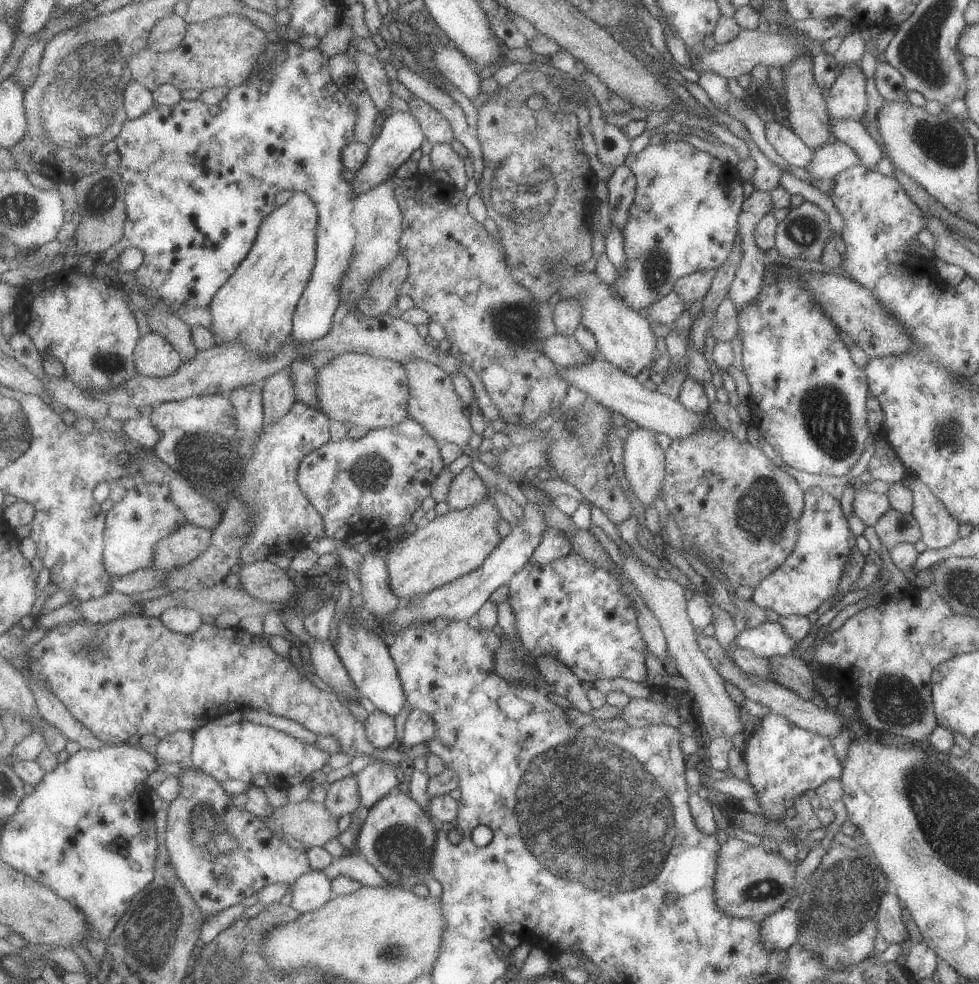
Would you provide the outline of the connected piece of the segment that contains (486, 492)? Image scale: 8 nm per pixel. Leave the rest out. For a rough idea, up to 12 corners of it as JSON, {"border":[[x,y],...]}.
{"border":[[472,466],[456,475],[447,501],[453,510],[484,502],[491,490]]}

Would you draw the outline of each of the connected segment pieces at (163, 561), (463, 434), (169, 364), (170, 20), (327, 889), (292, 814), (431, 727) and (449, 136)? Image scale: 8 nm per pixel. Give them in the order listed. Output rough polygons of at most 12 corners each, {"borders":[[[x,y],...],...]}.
{"borders":[[[194,523],[162,540],[156,569],[202,558],[214,531]],[[410,360],[411,416],[441,445],[474,432],[455,377]],[[160,333],[145,335],[136,350],[139,374],[166,378],[186,360]],[[175,13],[160,20],[149,47],[160,54],[180,48],[190,25]],[[324,871],[302,876],[292,905],[302,914],[322,910],[336,896]],[[308,799],[274,809],[266,826],[309,848],[343,833],[327,804]],[[412,708],[403,747],[414,748],[438,736],[429,712]],[[413,95],[411,112],[435,145],[456,140],[451,120]]]}

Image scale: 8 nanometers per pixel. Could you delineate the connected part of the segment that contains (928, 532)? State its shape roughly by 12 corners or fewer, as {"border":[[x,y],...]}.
{"border":[[908,472],[911,513],[928,549],[960,538],[961,524],[918,476]]}

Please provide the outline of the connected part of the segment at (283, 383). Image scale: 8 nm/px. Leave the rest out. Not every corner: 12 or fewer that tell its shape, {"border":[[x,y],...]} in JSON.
{"border":[[292,368],[263,383],[266,425],[284,420],[296,406]]}

